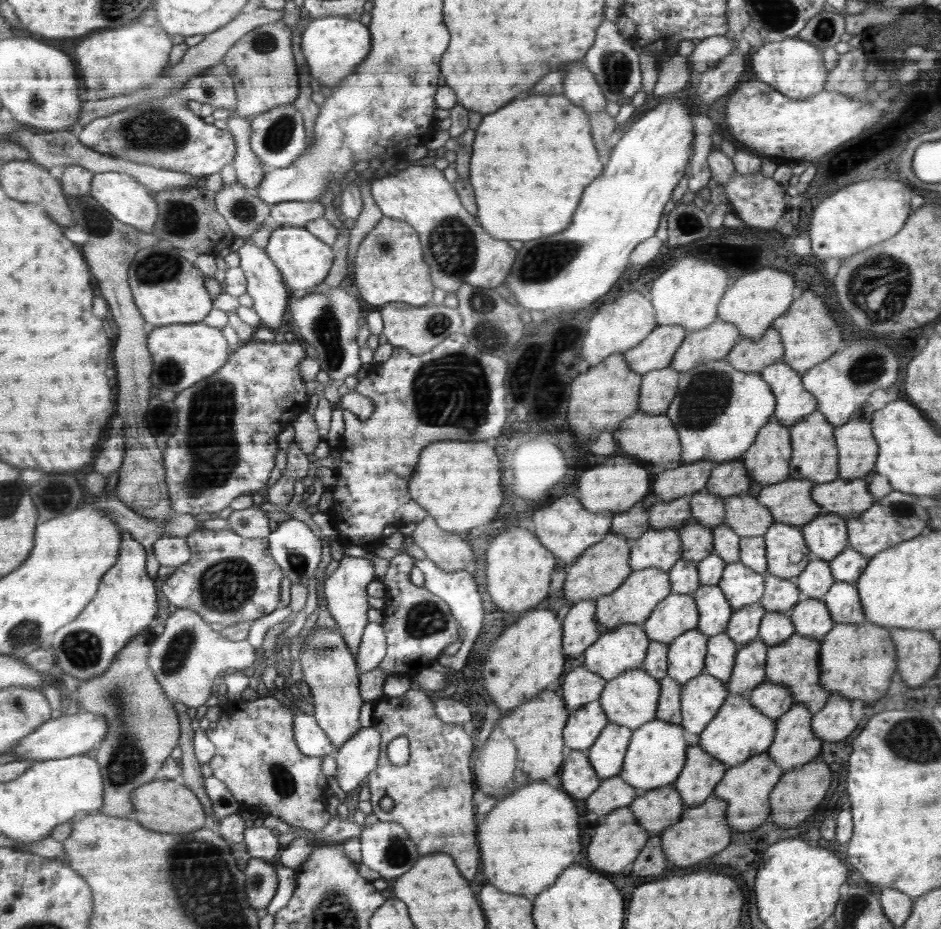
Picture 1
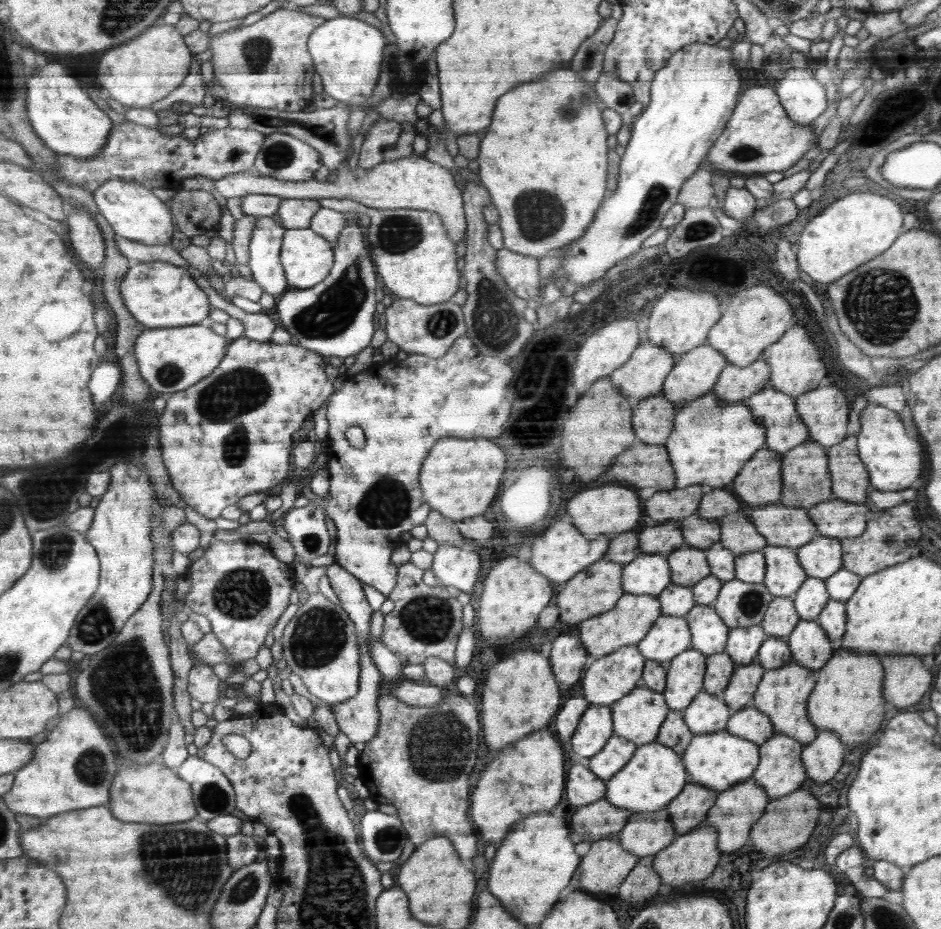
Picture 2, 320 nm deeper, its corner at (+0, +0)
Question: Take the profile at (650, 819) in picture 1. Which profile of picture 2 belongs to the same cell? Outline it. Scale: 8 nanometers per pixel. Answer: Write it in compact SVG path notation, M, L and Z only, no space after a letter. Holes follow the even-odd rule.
M629 820L618 834L618 840L628 852L640 858L652 856L663 851L677 838L674 824L668 820Z

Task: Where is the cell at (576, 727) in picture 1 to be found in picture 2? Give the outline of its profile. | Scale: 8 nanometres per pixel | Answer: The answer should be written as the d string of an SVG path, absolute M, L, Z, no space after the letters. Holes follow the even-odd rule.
M591 705L580 720L578 730L571 738L571 752L591 758L598 755L607 746L612 734L612 714L610 707L604 705Z

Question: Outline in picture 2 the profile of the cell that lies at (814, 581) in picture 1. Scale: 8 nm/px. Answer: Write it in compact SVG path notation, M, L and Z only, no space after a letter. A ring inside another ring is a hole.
M810 576L792 596L796 612L802 620L816 621L830 600L825 580Z

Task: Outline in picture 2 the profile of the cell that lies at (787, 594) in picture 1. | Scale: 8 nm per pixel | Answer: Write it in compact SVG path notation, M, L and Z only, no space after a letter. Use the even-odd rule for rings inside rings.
M774 596L767 608L766 618L763 619L761 627L768 637L786 638L800 619L791 597Z

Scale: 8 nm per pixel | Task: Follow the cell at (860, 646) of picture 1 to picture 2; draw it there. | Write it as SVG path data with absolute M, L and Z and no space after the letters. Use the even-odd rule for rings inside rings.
M840 648L818 671L818 683L807 700L808 720L819 731L835 732L849 751L864 742L868 744L868 740L880 730L886 714L886 678L882 656Z

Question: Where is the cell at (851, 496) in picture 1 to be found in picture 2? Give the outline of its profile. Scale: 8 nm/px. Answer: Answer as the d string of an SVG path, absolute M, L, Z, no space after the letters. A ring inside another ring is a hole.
M834 498L810 508L811 519L821 536L834 536L841 542L860 536L866 530L866 506Z

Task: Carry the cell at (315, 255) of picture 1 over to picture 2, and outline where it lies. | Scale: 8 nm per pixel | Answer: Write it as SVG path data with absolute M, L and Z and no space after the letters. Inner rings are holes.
M310 228L286 230L279 259L292 288L307 289L327 278L335 262L328 242Z

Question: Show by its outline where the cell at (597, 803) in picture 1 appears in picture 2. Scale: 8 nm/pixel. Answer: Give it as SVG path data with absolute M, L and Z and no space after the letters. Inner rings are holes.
M606 798L598 800L595 803L577 807L576 810L578 812L572 814L572 830L582 836L582 842L589 843L602 840L603 838L618 836L624 825L635 817L631 810L614 806L610 801L606 801Z

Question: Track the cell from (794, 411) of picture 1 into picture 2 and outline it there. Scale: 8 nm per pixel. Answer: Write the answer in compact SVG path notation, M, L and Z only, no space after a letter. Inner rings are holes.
M766 386L746 399L751 412L766 425L766 447L784 455L810 440L810 432L796 409L795 397Z

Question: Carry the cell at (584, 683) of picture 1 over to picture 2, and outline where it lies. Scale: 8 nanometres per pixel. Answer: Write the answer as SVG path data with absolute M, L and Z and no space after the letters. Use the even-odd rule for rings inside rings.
M570 695L560 708L559 716L556 716L556 720L553 721L556 732L559 732L561 743L564 748L569 748L569 760L572 735L578 730L580 720L591 705L586 697Z

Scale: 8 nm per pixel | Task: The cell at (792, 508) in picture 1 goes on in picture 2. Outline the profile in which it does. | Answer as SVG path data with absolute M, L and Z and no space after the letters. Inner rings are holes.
M780 501L753 508L750 520L767 537L767 546L803 547L818 535L818 527L806 508L788 508Z

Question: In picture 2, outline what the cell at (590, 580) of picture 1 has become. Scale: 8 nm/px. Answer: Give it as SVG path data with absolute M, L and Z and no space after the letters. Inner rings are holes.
M604 558L580 571L558 589L554 603L560 608L559 621L579 625L584 620L611 611L625 593L622 588L624 566Z

